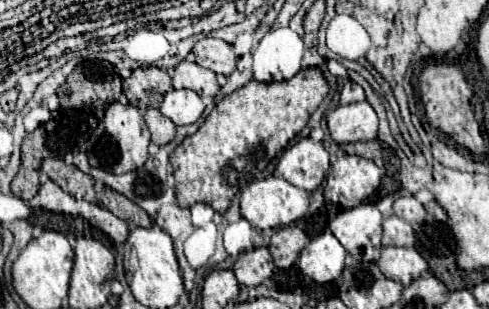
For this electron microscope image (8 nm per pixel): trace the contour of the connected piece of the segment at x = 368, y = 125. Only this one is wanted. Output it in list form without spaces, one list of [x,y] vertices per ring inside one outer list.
[[[367,101],[337,107],[327,115],[331,139],[337,143],[371,141],[377,137],[377,113]]]

